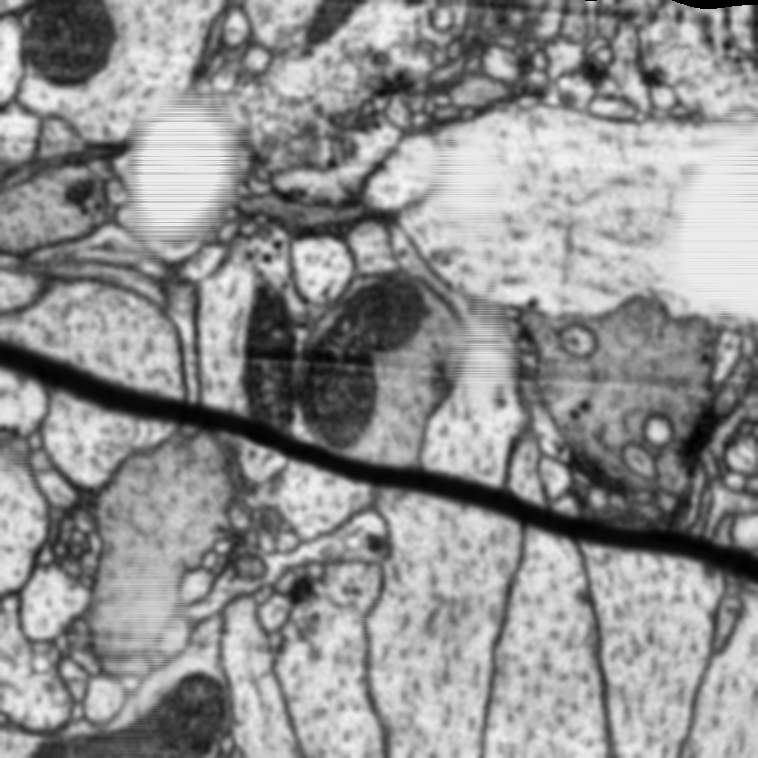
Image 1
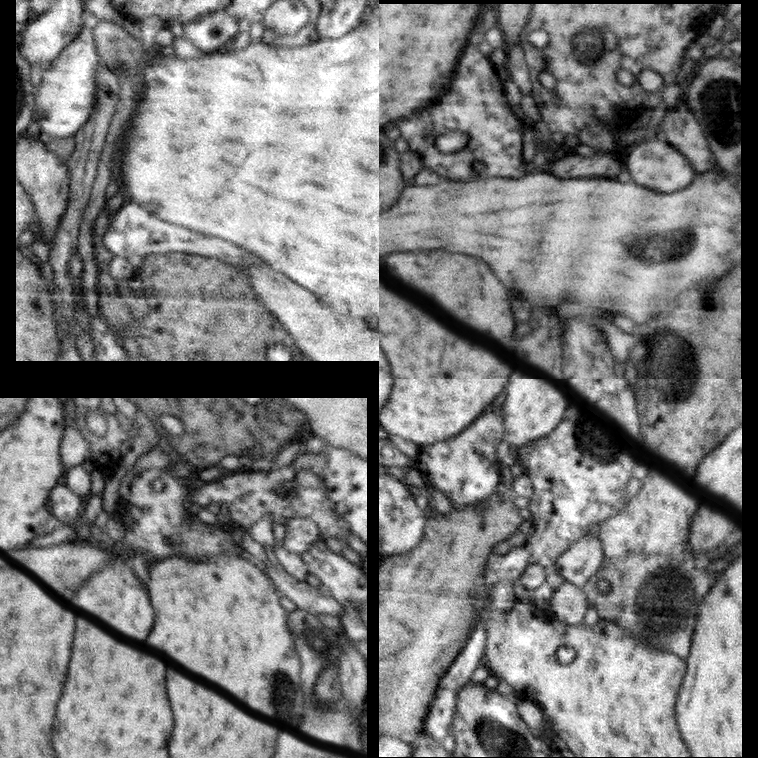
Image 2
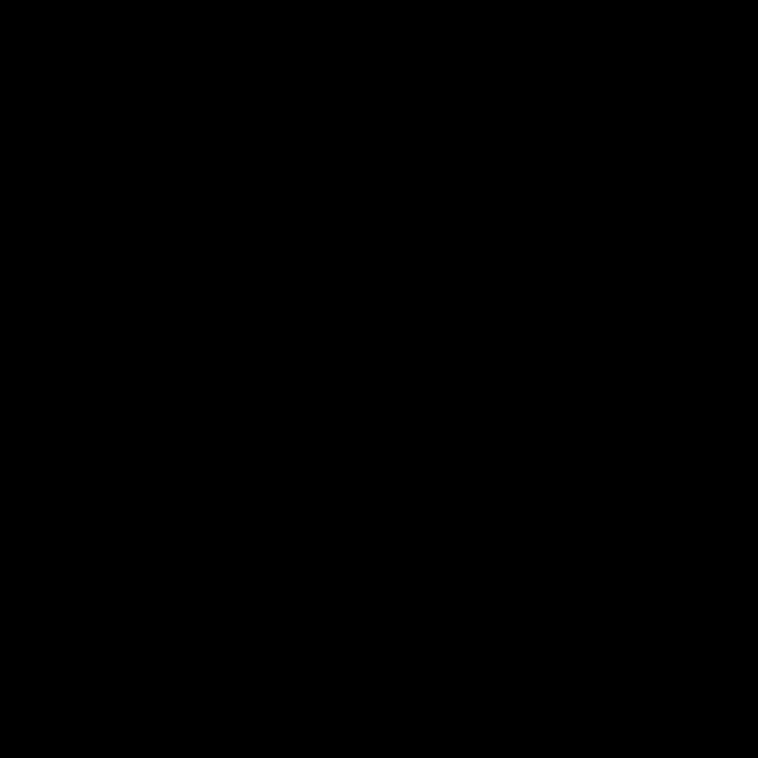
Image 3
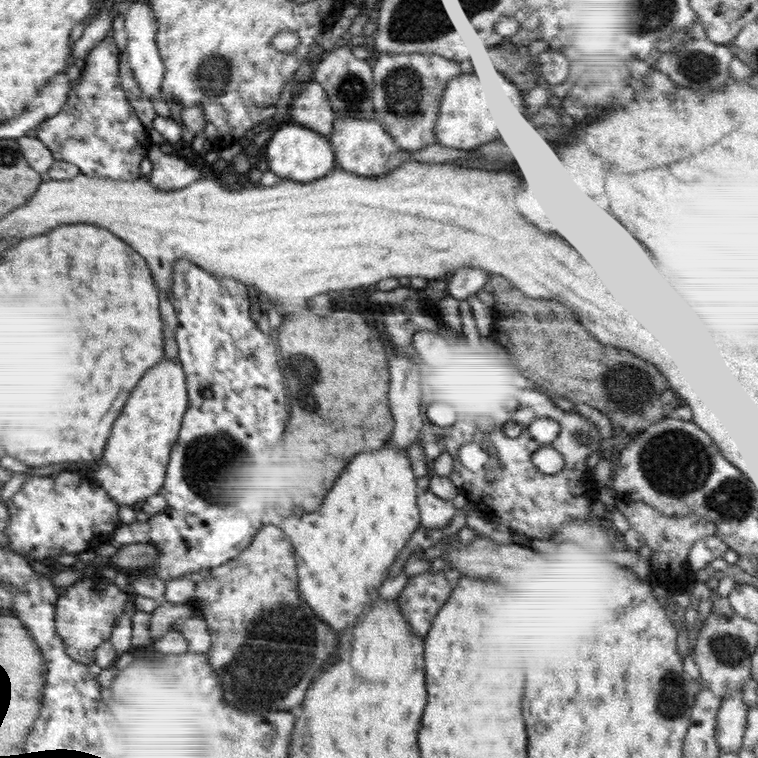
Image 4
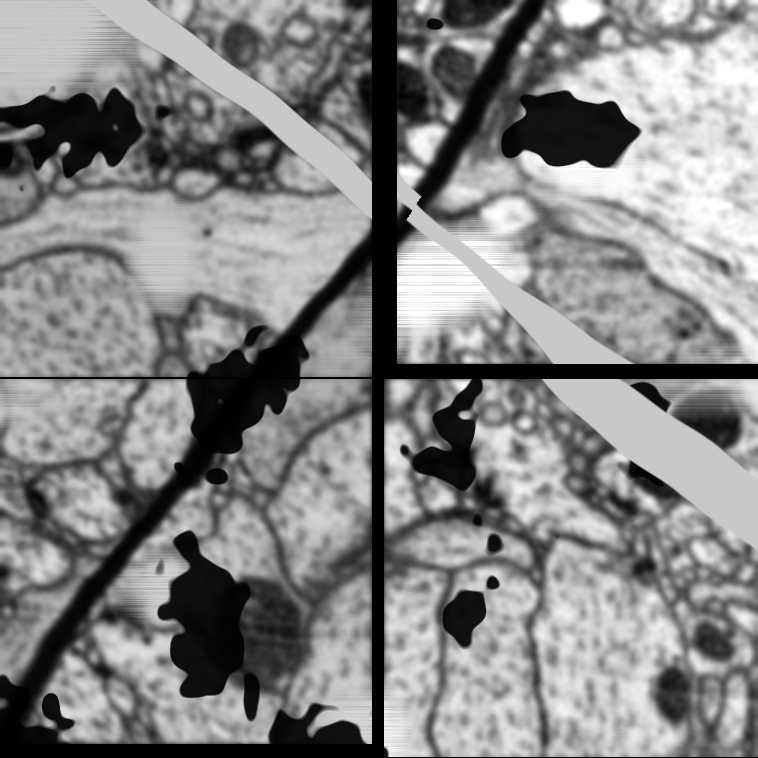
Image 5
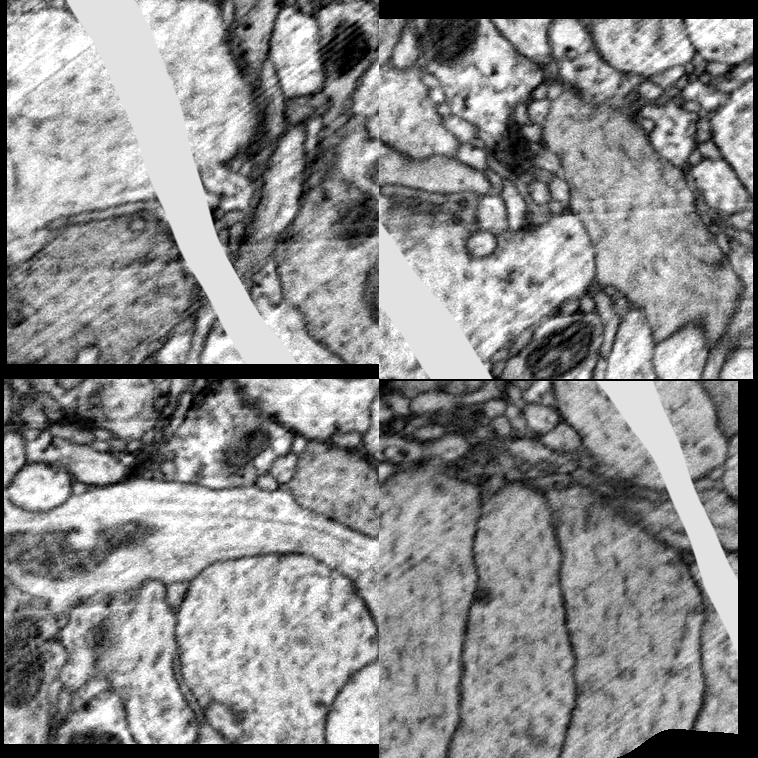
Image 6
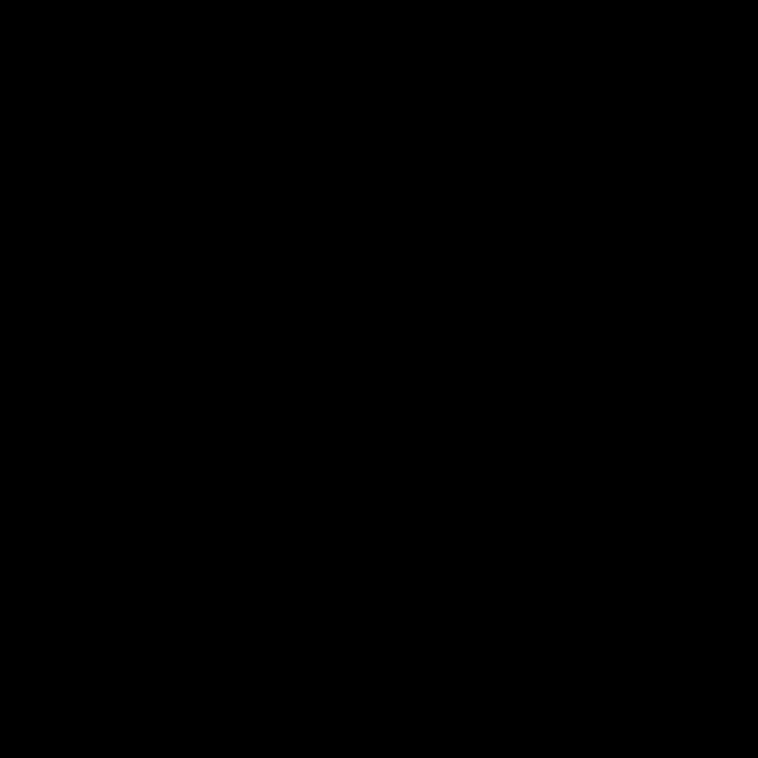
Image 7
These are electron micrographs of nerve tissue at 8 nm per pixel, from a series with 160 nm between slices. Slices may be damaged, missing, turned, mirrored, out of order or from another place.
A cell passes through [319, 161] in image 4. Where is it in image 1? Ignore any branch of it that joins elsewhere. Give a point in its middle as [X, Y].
[323, 267]

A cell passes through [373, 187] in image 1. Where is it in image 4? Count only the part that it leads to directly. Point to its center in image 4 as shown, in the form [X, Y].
[471, 114]

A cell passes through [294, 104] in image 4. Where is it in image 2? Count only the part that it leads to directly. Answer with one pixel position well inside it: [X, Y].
[681, 127]

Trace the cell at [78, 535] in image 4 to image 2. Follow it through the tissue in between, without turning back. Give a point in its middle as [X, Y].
[465, 471]

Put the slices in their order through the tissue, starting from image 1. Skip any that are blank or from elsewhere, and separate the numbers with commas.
1, 6, 2, 5, 4

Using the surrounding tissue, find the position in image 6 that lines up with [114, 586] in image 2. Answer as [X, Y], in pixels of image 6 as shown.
[512, 527]

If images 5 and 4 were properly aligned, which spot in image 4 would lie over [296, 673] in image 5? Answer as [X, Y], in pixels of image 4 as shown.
[307, 681]

